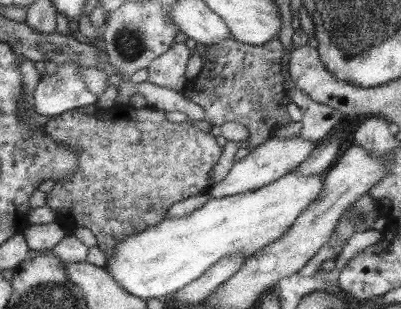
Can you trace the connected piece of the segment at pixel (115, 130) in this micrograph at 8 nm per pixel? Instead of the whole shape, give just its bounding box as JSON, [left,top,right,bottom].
[45,103,222,258]

